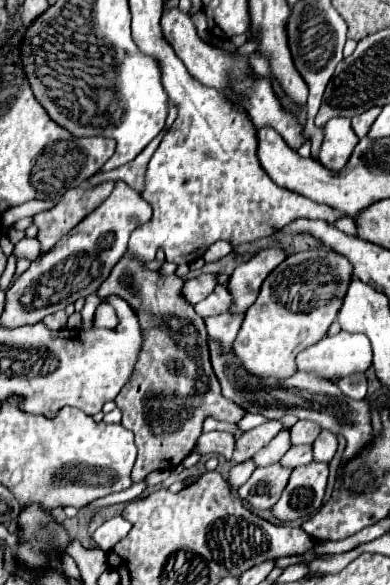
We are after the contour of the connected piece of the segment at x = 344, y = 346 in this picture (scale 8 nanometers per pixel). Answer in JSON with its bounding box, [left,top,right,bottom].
[296,331,372,381]

